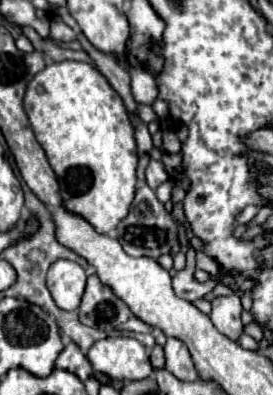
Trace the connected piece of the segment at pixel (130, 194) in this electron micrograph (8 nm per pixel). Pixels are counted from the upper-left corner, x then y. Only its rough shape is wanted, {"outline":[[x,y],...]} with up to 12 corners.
{"outline":[[92,64],[28,82],[24,110],[64,208],[100,234],[138,164],[122,98]]}

